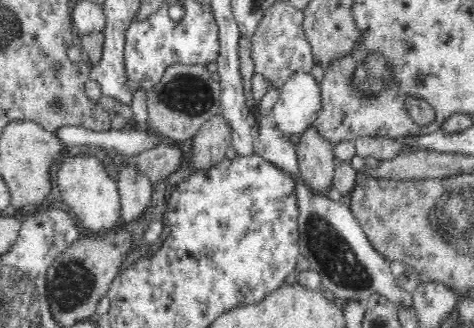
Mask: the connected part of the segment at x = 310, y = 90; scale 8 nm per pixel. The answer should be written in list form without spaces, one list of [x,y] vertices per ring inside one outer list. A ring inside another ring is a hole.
[[[292,74],[279,90],[279,97],[270,111],[275,129],[285,138],[302,134],[316,122],[321,107],[321,89],[310,74]]]

